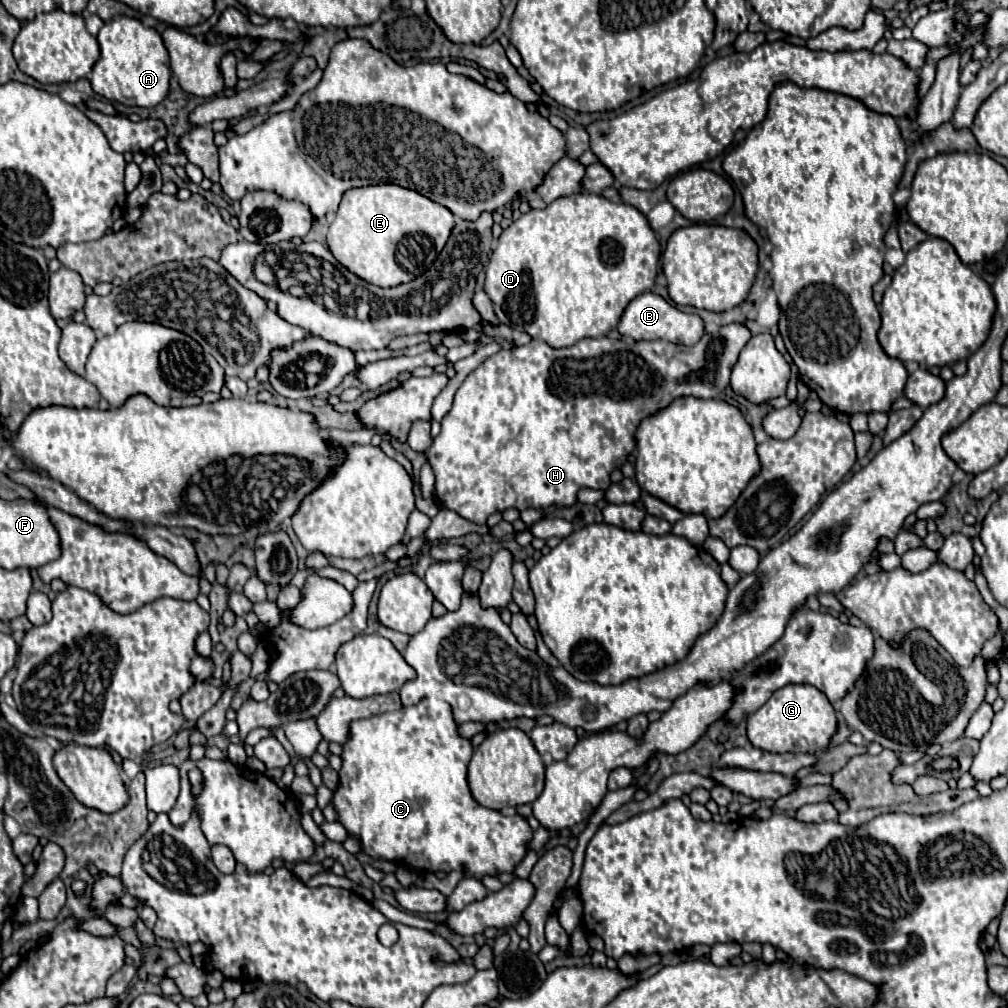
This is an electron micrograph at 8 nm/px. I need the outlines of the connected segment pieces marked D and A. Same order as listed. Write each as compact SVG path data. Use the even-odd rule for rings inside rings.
M575 192L575 194L569 194L569 196L557 198L553 204L549 204L543 210L529 210L527 214L521 214L519 220L515 220L509 228L503 230L503 234L499 236L497 248L493 250L493 254L489 258L489 264L485 268L485 272L487 272L485 274L485 292L491 298L495 316L501 324L507 324L511 328L521 326L527 334L531 334L533 338L545 340L549 346L565 348L565 346L573 346L581 338L595 338L595 336L603 336L603 334L611 332L619 324L619 318L621 318L625 306L635 296L639 296L643 292L649 292L653 288L655 276L657 276L657 270L659 270L659 256L661 256L661 244L655 238L655 232L649 226L645 214L641 214L635 206L623 204L623 202L615 204L615 202L607 200L605 196L591 194L591 192Z
M117 16L103 24L97 34L101 56L91 70L91 86L107 100L117 100L125 106L157 106L169 92L171 68L169 54L157 30L145 28L139 20Z

